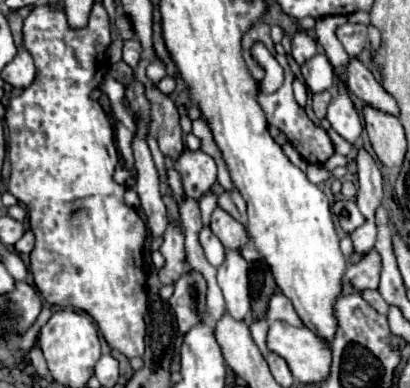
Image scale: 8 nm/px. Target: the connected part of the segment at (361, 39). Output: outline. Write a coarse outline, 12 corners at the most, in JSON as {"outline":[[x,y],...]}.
{"outline":[[344,23],[336,37],[350,57],[368,43],[366,25]]}

